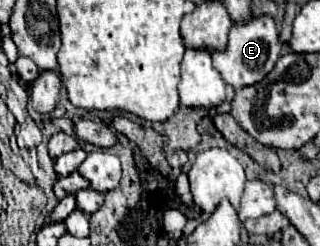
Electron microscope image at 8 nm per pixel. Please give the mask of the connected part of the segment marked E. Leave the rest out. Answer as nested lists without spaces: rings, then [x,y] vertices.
[[[252,17],[250,21],[238,25],[234,23],[228,35],[228,45],[222,51],[212,51],[212,63],[222,79],[234,89],[254,85],[272,73],[278,57],[282,55],[284,43],[278,39],[278,29],[272,17]]]

